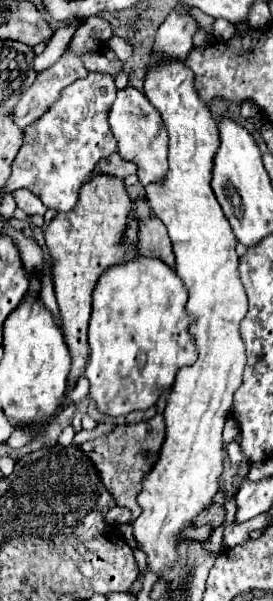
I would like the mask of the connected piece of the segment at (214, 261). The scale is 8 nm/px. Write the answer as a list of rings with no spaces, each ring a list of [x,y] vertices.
[[[162,64],[162,68],[154,68],[144,82],[144,94],[150,104],[160,112],[166,128],[168,128],[168,174],[164,184],[150,184],[146,186],[146,200],[152,212],[164,222],[168,228],[168,236],[174,246],[176,256],[176,274],[182,278],[184,286],[188,288],[188,304],[186,310],[196,316],[196,324],[192,326],[192,336],[198,344],[198,360],[182,368],[176,376],[172,392],[168,396],[168,406],[164,410],[166,420],[166,440],[162,444],[160,460],[152,468],[152,472],[144,480],[144,488],[138,494],[138,504],[142,506],[142,514],[132,522],[134,538],[140,542],[140,548],[148,556],[148,566],[158,574],[166,574],[170,566],[176,564],[178,550],[176,550],[176,536],[186,526],[192,526],[192,520],[206,510],[210,500],[218,492],[218,476],[222,474],[224,466],[224,438],[222,428],[226,416],[232,408],[232,396],[242,384],[242,372],[246,366],[244,342],[240,336],[240,322],[248,312],[246,292],[238,274],[238,260],[236,254],[236,240],[234,232],[212,192],[212,166],[214,154],[220,146],[220,134],[216,120],[212,118],[210,110],[198,100],[194,92],[194,74],[186,64]]]

